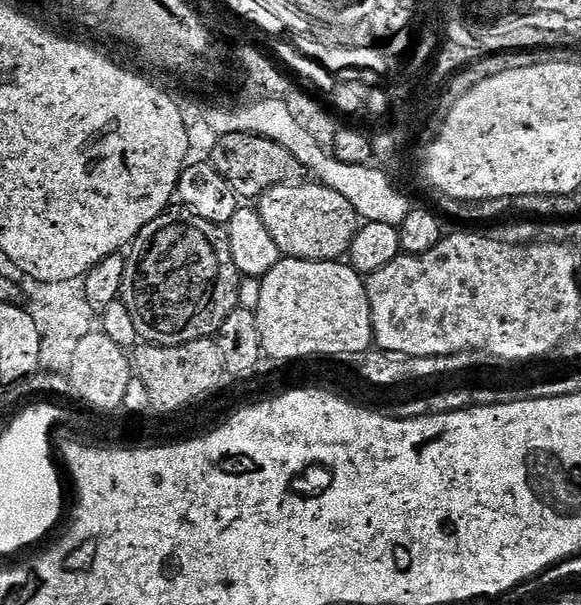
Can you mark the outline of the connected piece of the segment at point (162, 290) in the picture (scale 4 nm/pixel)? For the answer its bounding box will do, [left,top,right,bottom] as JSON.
[120,211,243,345]

